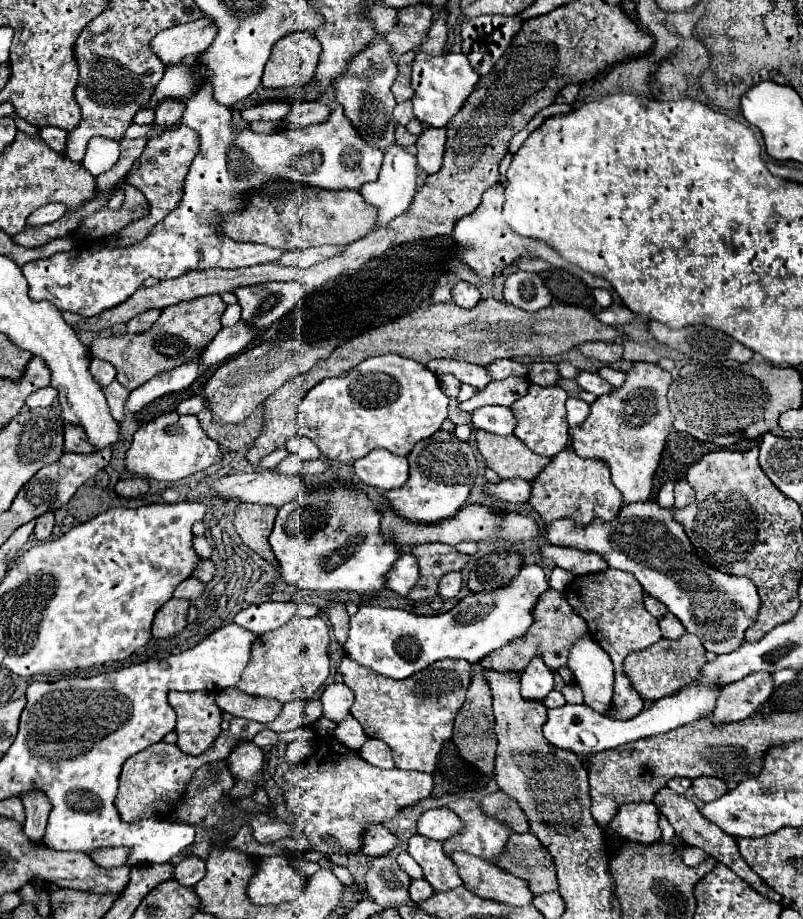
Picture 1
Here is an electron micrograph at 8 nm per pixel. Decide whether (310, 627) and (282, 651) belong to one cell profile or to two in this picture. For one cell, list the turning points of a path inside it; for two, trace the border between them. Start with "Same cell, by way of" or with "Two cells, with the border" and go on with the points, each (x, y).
Same cell, by way of (297, 638)

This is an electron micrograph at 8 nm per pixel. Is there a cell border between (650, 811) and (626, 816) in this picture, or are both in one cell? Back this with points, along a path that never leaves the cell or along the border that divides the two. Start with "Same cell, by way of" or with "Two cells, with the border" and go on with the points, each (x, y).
Same cell, by way of (635, 813)

